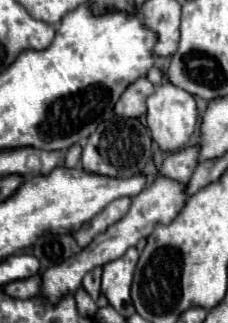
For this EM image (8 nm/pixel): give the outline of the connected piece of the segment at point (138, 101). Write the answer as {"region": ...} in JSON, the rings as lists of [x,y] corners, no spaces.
{"region":[[[146,77],[136,79],[120,95],[118,103],[114,105],[114,113],[120,115],[120,117],[140,117],[140,115],[144,115],[146,113],[144,101],[152,95],[152,91],[154,91],[154,85]]]}

